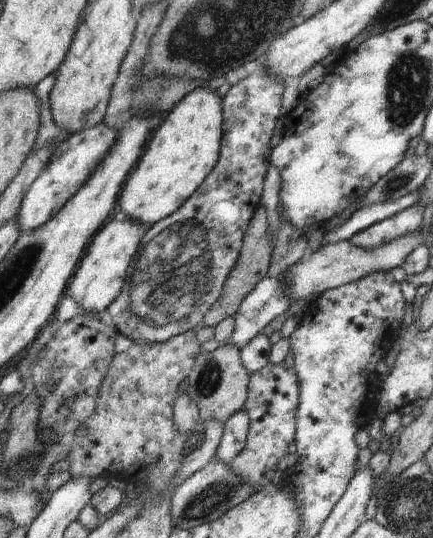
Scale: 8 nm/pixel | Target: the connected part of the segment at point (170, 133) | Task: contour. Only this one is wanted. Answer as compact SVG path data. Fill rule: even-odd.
M207 86L187 93L171 109L171 113L147 141L137 171L125 183L121 196L118 196L119 207L126 217L151 227L175 213L197 191L219 160L223 138L222 109L223 99L214 88Z

